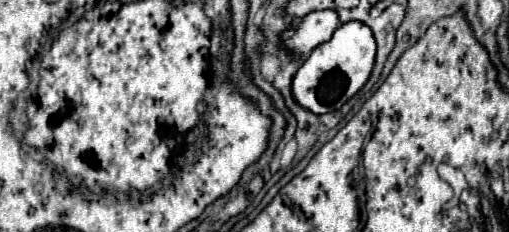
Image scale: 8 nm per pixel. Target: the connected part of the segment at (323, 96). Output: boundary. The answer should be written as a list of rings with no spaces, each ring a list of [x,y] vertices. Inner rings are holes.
[[[363,22],[341,24],[331,40],[317,46],[311,56],[301,64],[299,72],[293,78],[295,100],[315,114],[337,112],[369,80],[375,64],[375,52],[377,44],[371,28],[367,28]]]

